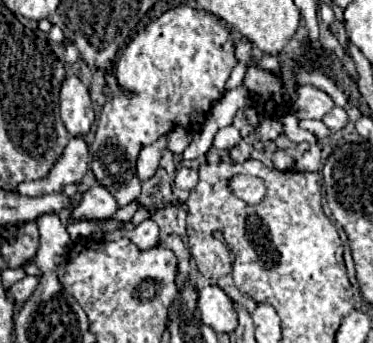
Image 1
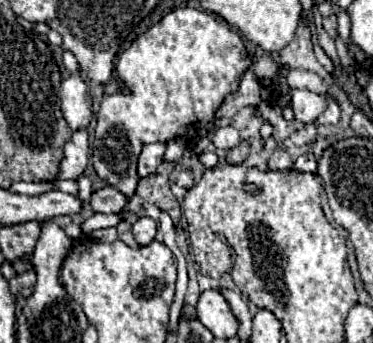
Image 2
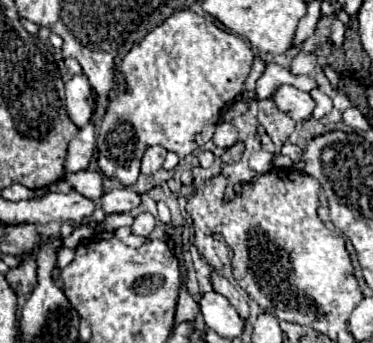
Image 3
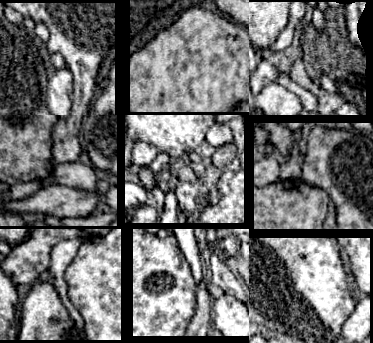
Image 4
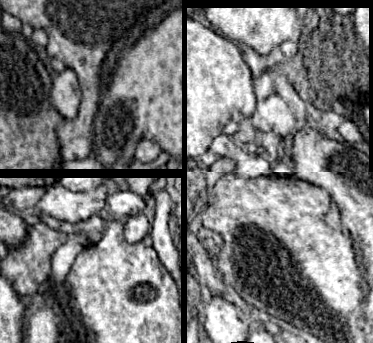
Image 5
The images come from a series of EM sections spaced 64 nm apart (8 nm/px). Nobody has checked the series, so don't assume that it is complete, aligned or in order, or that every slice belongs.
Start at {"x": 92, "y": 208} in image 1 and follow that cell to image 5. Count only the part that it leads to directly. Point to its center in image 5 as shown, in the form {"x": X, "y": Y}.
{"x": 127, "y": 202}

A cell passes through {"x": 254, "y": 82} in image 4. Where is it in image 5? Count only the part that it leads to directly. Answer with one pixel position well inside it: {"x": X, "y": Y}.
{"x": 264, "y": 85}

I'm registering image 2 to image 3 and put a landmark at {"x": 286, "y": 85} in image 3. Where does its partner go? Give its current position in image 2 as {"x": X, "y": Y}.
{"x": 287, "y": 85}

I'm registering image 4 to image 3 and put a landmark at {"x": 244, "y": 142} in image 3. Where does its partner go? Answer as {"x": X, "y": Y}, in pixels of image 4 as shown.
{"x": 237, "y": 142}

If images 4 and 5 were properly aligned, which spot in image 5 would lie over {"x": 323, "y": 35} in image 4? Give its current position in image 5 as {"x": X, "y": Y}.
{"x": 329, "y": 42}

